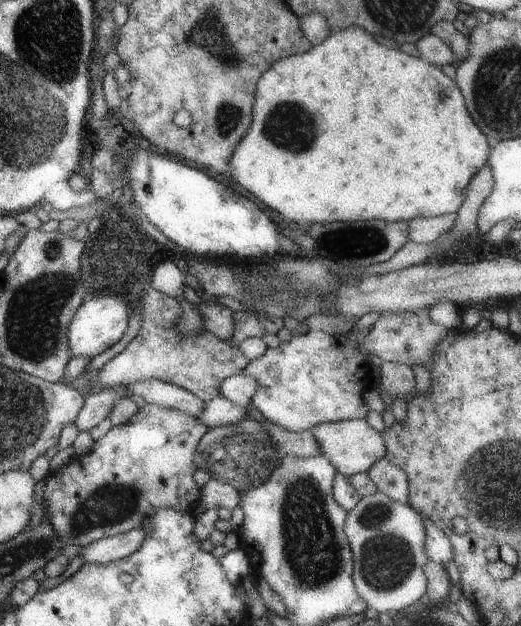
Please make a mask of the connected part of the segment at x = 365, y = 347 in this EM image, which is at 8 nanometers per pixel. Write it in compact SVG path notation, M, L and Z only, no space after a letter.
M428 309L415 313L380 313L364 336L353 331L348 331L340 337L313 330L308 330L304 335L293 334L287 342L280 342L275 348L266 348L262 356L249 361L241 374L251 376L258 384L251 400L255 409L267 421L284 430L300 432L311 430L322 423L365 419L369 410L363 404L362 393L372 386L370 359L376 357L382 362L392 361L409 367L422 365L428 371L435 346L445 337L446 332L442 326L429 320Z

